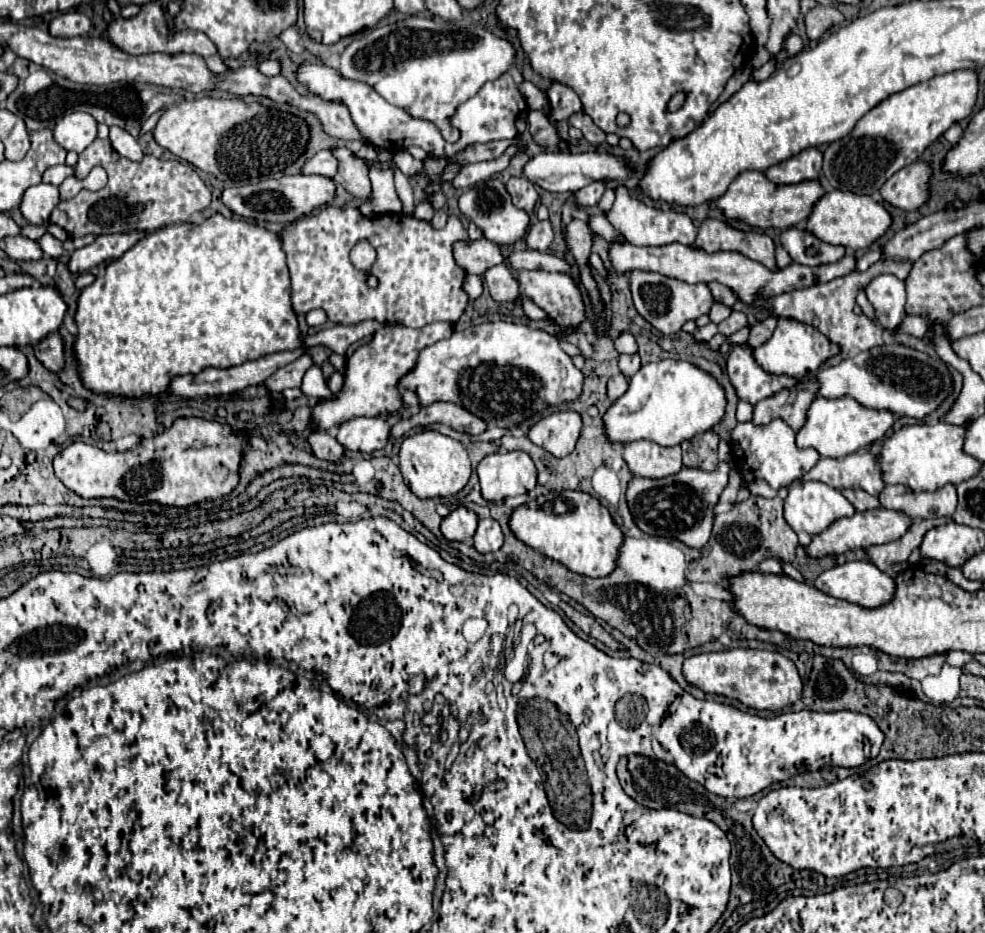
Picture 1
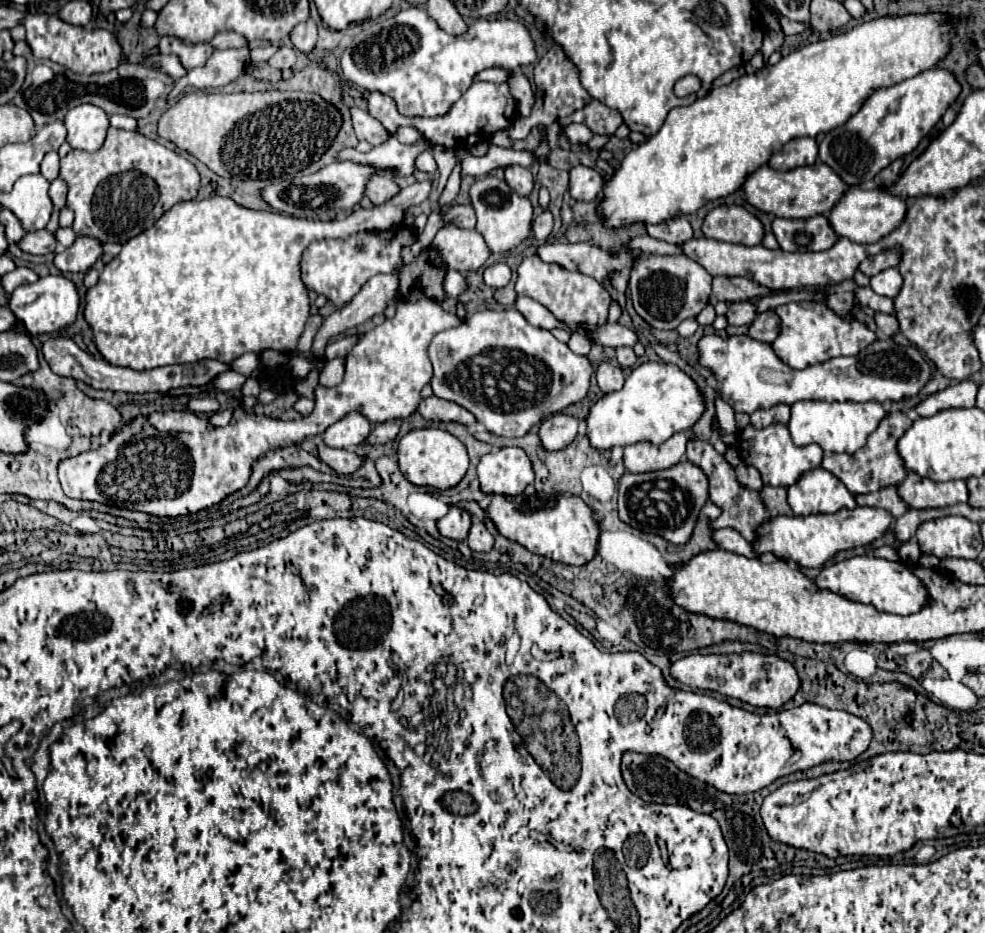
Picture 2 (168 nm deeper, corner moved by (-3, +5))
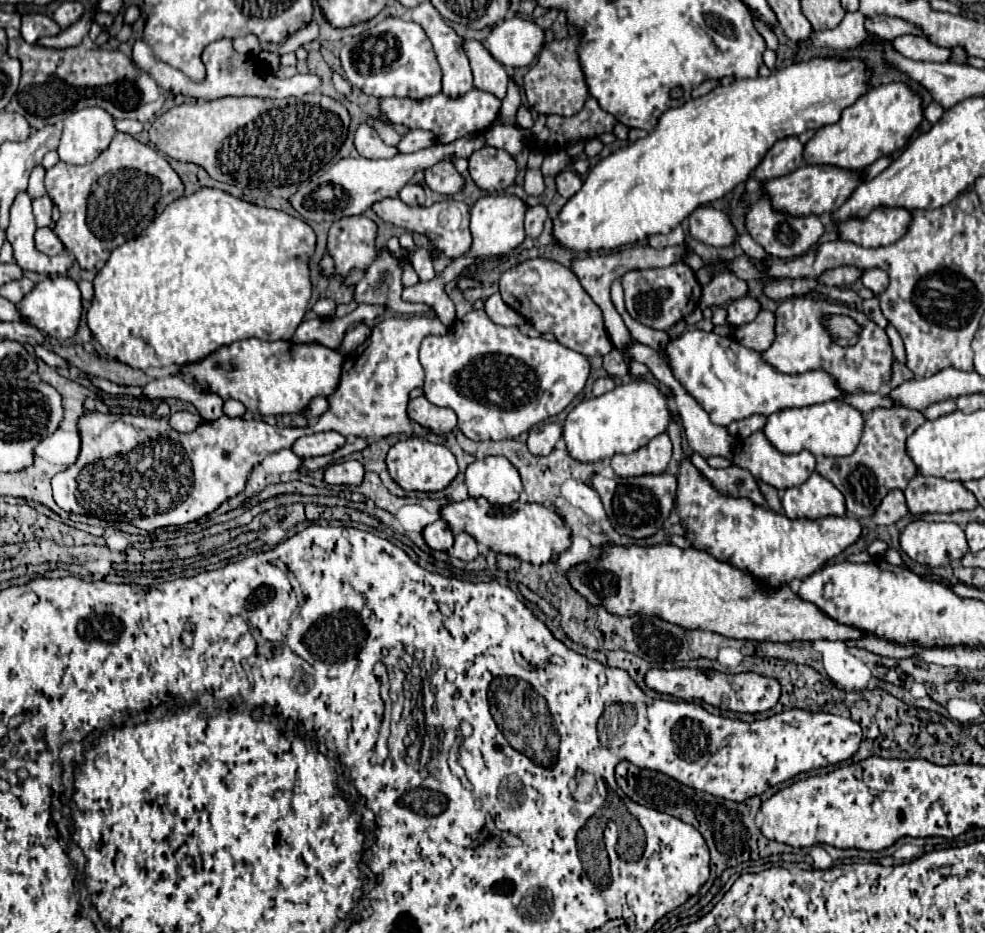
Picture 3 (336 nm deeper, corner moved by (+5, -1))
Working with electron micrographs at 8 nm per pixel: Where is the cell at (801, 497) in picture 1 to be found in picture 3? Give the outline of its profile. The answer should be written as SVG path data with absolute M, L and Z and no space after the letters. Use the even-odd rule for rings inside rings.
M813 473L803 485L787 489L783 495L783 507L789 519L821 519L827 515L845 515L843 493L819 473Z

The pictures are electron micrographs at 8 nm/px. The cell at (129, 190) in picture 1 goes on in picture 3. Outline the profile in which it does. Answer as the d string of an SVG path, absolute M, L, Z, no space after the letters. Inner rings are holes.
M117 133L111 145L89 165L69 165L59 161L53 169L45 175L45 187L51 201L59 207L61 217L55 225L55 233L63 241L65 249L75 255L81 269L93 269L103 253L103 259L119 247L121 243L141 235L143 229L151 225L151 221L163 213L163 209L183 195L183 183L179 175L171 169L171 165L149 145L139 143L127 133Z

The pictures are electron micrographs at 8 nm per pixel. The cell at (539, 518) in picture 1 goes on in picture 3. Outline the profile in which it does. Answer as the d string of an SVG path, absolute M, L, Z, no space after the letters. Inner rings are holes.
M465 499L459 503L445 503L439 509L441 519L457 535L461 531L469 533L477 543L487 545L495 553L511 555L521 561L543 565L561 555L569 545L569 529L563 519L539 503L511 503L511 505L491 505L487 499Z

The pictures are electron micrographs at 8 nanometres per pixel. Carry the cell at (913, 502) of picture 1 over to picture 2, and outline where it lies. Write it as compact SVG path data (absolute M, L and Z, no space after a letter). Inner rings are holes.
M909 473L905 477L905 481L897 487L897 493L909 509L937 509L937 507L967 503L965 481L935 483L915 473Z

